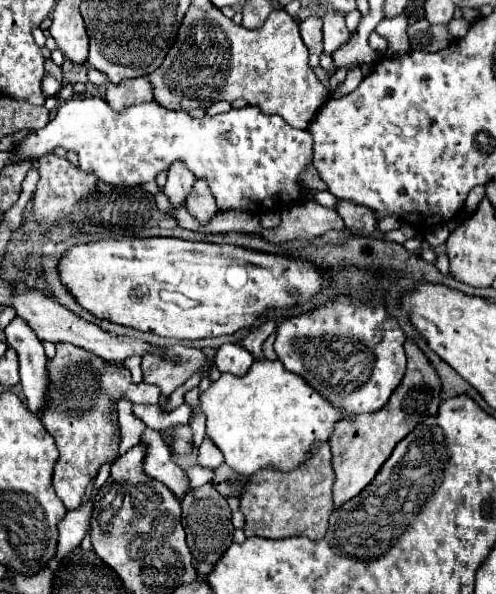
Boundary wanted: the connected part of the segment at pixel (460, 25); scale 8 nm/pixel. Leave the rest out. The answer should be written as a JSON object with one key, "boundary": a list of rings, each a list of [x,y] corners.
{"boundary":[[[454,17],[448,23],[448,30],[454,39],[463,38],[468,32],[470,24],[462,17]]]}

